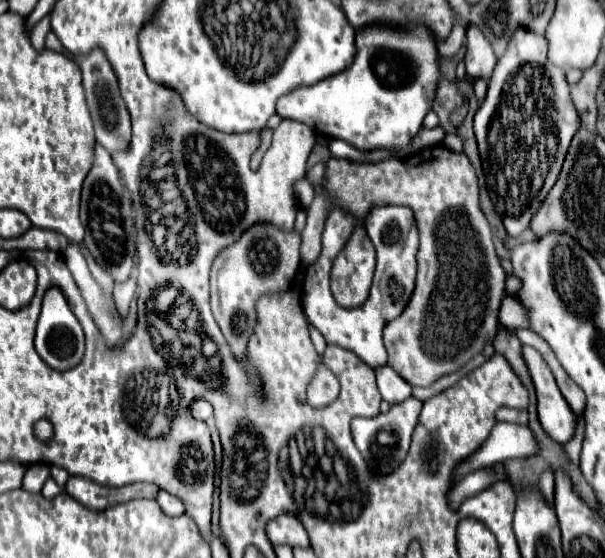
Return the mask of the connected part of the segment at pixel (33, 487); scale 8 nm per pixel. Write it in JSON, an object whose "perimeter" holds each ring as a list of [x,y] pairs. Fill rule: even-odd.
{"perimeter":[[[36,464],[36,466],[30,466],[26,470],[26,476],[24,476],[24,488],[28,492],[40,492],[46,478],[50,476],[50,468],[46,464]]]}

